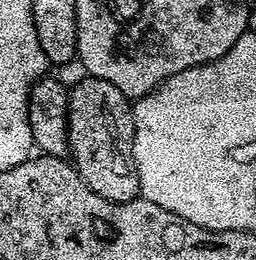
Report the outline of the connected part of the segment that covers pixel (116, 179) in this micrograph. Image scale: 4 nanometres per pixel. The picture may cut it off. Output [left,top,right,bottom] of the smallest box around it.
[69,75,141,202]

